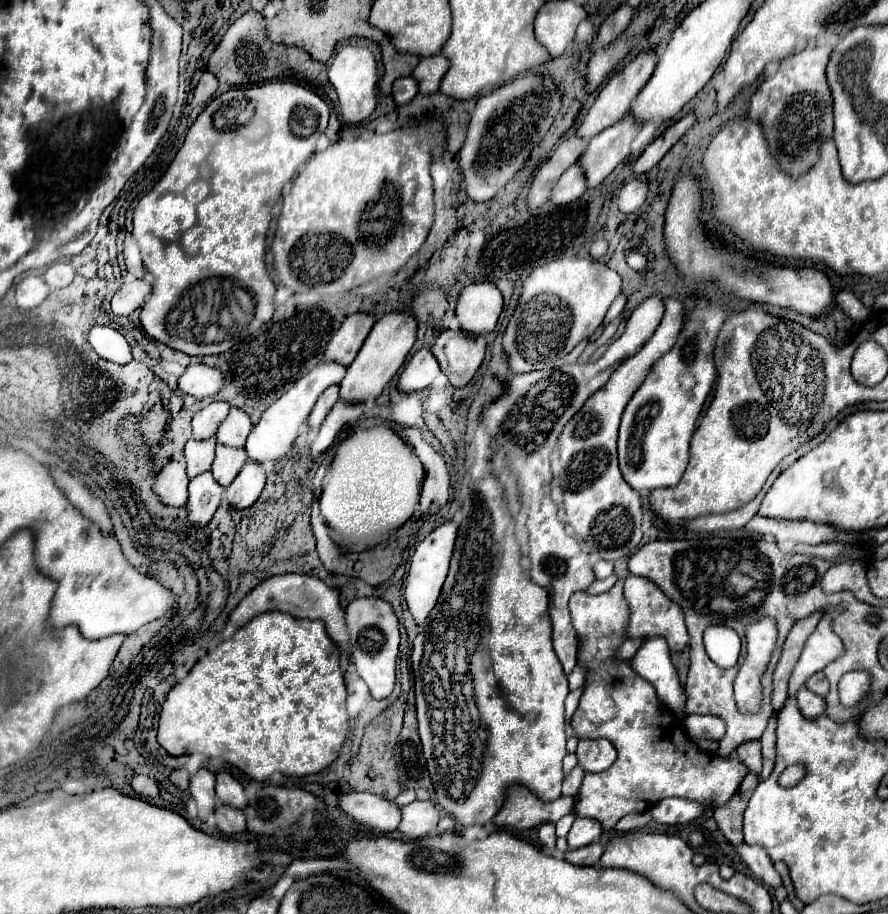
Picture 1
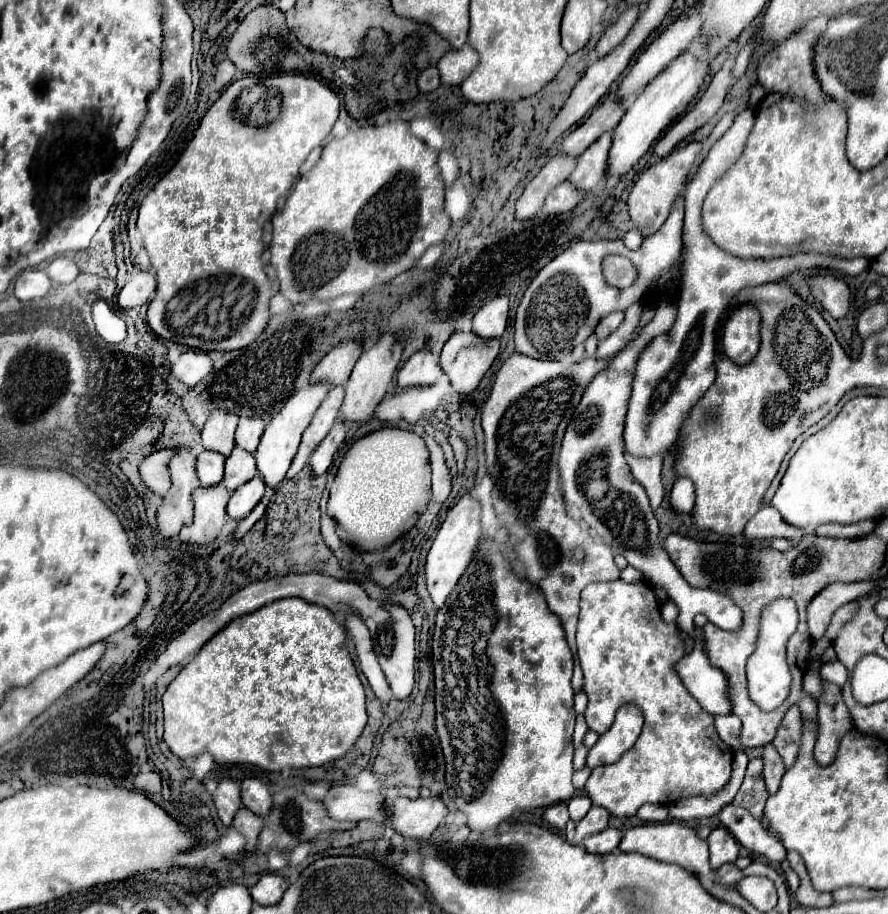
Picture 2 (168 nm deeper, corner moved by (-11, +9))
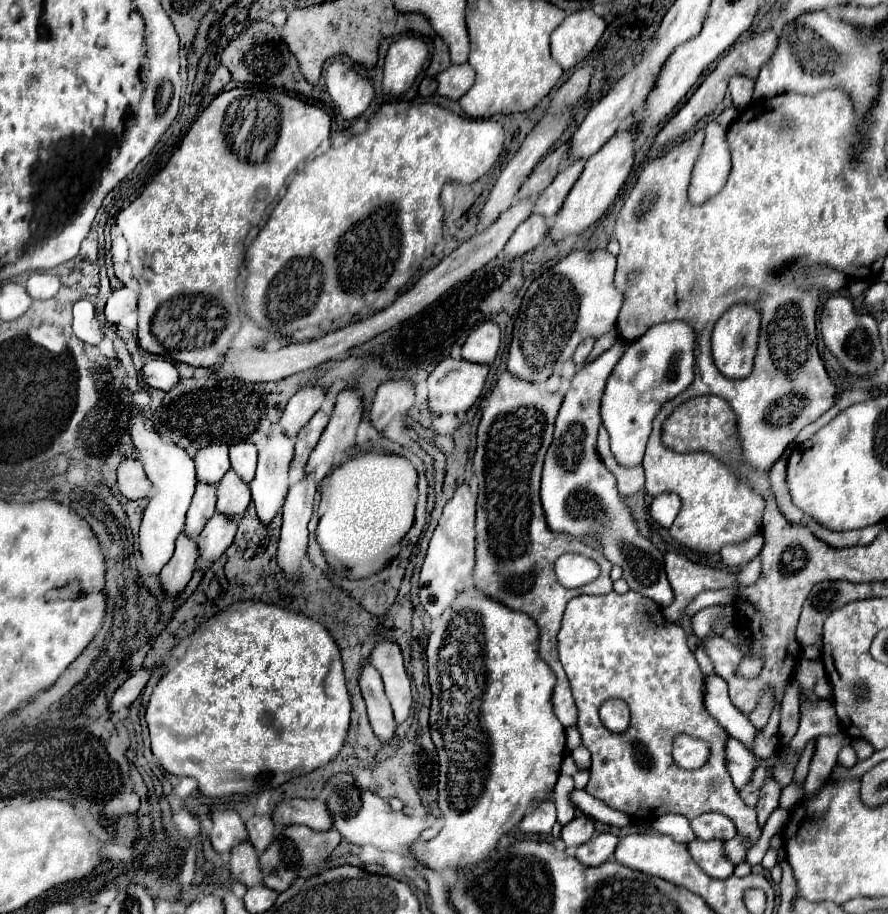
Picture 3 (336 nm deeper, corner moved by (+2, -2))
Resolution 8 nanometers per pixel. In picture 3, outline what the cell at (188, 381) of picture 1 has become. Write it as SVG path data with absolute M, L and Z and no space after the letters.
M149 360L143 366L143 382L151 388L159 388L169 392L177 384L177 368L165 360Z

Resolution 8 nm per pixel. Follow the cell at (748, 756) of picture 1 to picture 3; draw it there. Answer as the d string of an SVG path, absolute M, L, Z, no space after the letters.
M769 778L765 784L763 784L763 790L761 790L761 798L757 802L757 820L759 820L759 826L763 828L767 818L771 816L771 812L779 806L779 794L781 794L781 786Z

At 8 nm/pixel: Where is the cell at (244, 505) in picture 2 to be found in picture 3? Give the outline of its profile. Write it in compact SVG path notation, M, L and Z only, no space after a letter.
M215 514L205 530L201 532L199 540L197 540L197 548L199 548L199 558L197 558L197 564L201 566L201 570L205 572L233 542L233 536L235 536L235 530L237 530L237 522L221 516L221 514Z

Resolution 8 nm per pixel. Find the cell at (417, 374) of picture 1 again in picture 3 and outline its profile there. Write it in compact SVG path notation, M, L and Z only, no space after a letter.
M395 380L381 384L369 410L369 424L381 432L395 416L405 414L411 408L413 400L415 390L409 380Z

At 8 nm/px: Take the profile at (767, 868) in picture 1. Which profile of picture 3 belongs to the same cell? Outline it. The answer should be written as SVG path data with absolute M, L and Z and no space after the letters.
M707 812L707 814L701 814L699 818L695 818L691 822L691 828L695 832L695 836L699 840L729 840L737 834L733 822L723 816L723 814L717 814L717 812Z

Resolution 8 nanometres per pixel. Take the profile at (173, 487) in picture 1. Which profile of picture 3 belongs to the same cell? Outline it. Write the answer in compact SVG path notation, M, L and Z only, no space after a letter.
M125 458L117 468L117 488L127 500L139 500L149 496L151 482L145 476L143 464L135 458Z

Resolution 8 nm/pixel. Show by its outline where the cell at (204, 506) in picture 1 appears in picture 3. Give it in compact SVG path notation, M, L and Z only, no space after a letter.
M181 534L177 538L173 558L167 562L167 566L159 574L161 588L169 598L175 598L185 590L187 582L193 576L195 562L197 562L197 544L189 540L185 534Z

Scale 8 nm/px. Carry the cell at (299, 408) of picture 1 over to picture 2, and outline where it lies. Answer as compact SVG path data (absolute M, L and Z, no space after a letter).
M306 381L286 401L282 411L276 417L272 417L272 421L266 425L266 431L264 431L262 439L260 439L260 445L258 445L256 453L254 453L254 457L256 457L258 471L260 471L260 475L262 475L262 479L264 479L264 483L268 487L276 487L276 485L282 483L282 479L284 479L284 475L286 475L286 471L288 471L288 467L290 467L290 463L292 463L292 459L294 459L294 455L298 451L300 437L302 437L304 429L310 425L310 419L314 417L316 409L320 407L320 403L324 401L324 397L328 395L330 389L332 389L330 383L310 383L310 381Z

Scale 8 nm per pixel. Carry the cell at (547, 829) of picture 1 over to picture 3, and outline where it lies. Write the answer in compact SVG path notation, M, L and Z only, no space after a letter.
M545 800L533 812L525 814L519 828L525 834L549 834L555 822L555 804L551 800Z

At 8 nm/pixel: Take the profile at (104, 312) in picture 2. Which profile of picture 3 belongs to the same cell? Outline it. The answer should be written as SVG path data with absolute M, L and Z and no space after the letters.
M81 298L73 306L73 332L79 340L87 344L101 344L103 334L95 332L93 328L93 318L95 318L95 308L87 298Z

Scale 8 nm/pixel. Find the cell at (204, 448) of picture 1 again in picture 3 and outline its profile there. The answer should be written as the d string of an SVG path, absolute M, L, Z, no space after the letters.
M199 482L187 512L185 536L189 536L191 540L197 540L213 514L215 514L215 486L207 486Z

